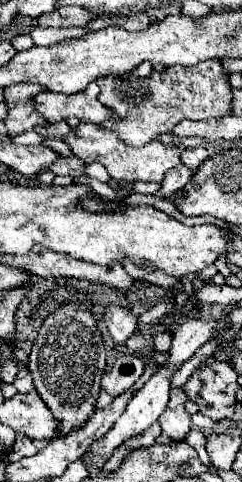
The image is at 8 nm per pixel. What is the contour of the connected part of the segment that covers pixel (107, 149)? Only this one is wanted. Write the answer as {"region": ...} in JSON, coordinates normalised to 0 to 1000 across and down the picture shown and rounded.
{"region":[[[326,255],[302,276],[260,280],[252,288],[285,301],[302,322],[326,326],[351,342],[417,338],[442,351],[450,367],[475,371],[475,376],[525,376],[525,380],[649,376],[649,380],[665,380],[682,359],[748,338],[731,305],[682,305],[657,293],[624,293],[599,305],[574,305],[574,309],[525,305],[467,272],[442,272],[442,268],[426,268],[417,259],[393,259],[393,255]]]}

